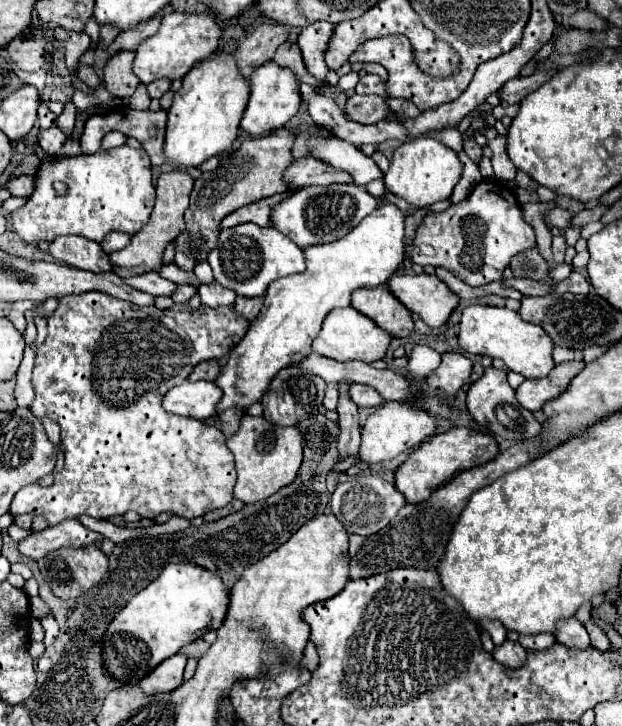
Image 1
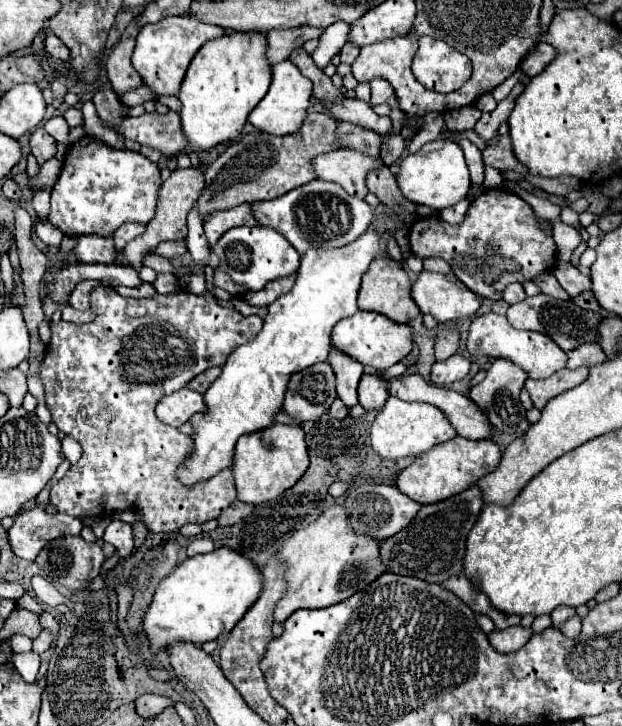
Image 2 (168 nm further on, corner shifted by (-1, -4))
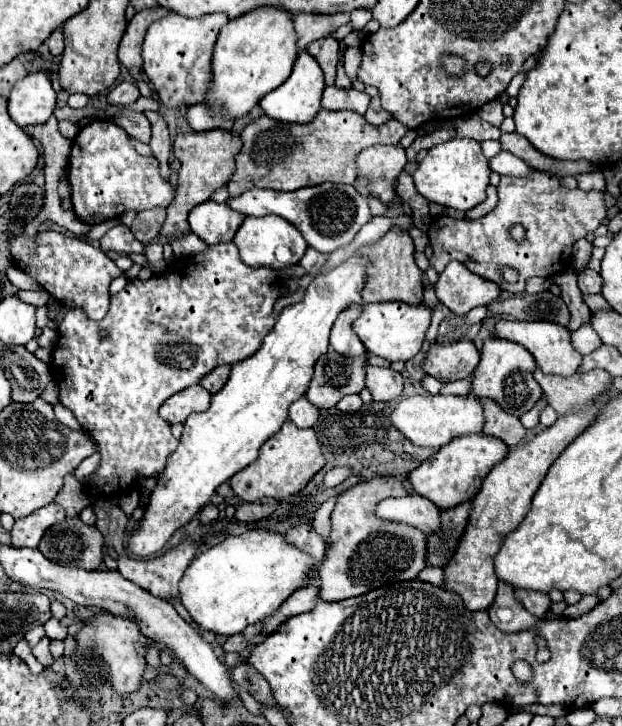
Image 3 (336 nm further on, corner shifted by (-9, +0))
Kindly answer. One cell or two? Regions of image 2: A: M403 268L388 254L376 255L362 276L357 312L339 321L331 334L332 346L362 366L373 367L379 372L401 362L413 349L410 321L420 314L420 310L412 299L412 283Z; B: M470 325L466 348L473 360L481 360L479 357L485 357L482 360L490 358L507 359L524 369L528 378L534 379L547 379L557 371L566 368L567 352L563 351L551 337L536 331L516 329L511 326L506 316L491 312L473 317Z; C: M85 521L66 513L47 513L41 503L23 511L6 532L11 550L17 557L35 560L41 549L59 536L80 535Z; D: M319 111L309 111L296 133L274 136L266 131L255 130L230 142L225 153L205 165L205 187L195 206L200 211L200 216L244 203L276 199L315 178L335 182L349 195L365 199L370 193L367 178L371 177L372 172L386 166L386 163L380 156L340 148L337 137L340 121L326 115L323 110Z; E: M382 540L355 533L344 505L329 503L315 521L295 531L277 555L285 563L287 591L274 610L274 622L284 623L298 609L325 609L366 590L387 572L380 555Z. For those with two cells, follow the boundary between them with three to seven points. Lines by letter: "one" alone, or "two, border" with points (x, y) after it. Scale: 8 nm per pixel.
A: two, border (358, 310), (378, 312), (385, 314), (395, 321), (409, 324)
B: one
C: one
D: two, border (339, 148), (319, 154), (313, 160), (312, 166), (317, 177)
E: one

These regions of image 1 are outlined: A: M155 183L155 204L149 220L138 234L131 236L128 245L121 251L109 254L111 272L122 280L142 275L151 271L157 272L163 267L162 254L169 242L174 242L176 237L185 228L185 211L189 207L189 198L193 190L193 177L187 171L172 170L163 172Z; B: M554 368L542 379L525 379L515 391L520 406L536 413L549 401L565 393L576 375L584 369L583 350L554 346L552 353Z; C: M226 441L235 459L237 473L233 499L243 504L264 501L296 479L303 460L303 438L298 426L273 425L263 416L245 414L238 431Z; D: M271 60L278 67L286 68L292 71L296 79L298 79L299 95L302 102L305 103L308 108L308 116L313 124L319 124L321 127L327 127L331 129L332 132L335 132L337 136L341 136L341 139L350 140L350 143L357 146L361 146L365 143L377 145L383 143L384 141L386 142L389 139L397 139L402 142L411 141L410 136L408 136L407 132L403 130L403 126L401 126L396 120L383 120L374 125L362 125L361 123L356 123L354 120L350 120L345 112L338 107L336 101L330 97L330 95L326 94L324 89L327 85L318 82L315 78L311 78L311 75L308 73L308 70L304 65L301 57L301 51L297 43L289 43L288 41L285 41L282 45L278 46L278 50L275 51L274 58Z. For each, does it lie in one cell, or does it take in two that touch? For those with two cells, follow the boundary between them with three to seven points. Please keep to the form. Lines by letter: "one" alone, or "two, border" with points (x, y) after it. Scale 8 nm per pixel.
A: one
B: two, border (582, 361), (575, 359), (555, 364)
C: one
D: two, border (299, 82), (308, 82), (319, 90), (323, 90)

